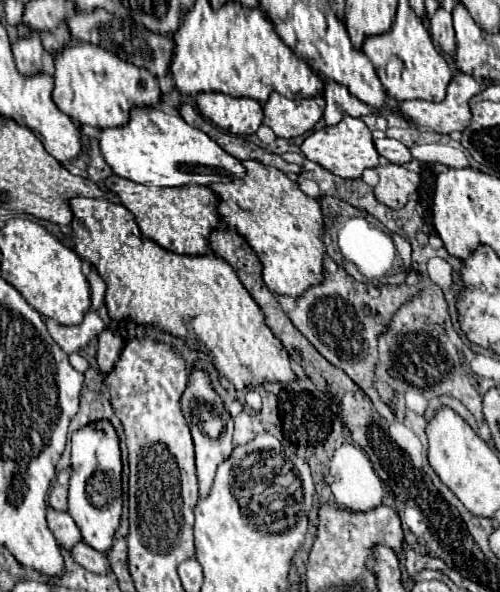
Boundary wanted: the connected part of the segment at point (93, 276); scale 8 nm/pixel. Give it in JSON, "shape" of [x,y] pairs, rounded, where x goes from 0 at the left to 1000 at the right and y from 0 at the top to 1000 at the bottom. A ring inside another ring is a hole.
{"shape":[[[182,456],[182,463],[174,466],[182,488],[182,510],[186,510],[186,524],[198,524],[206,517],[210,503],[210,476],[198,470],[198,463],[190,456]]]}

